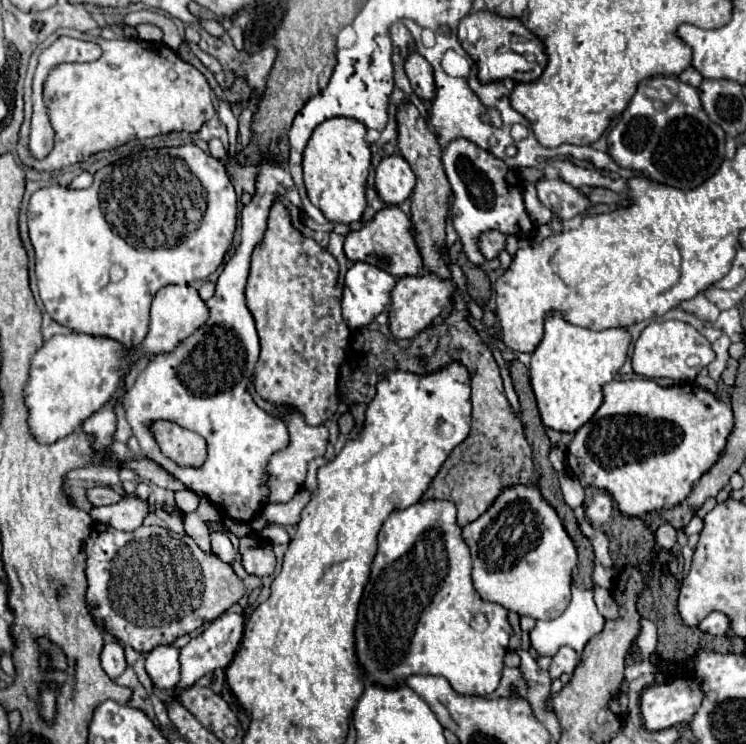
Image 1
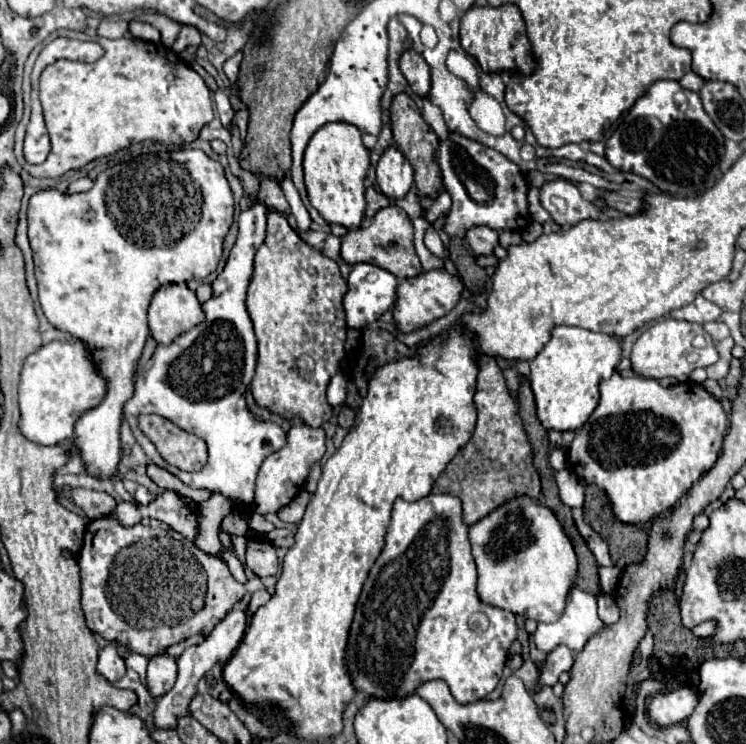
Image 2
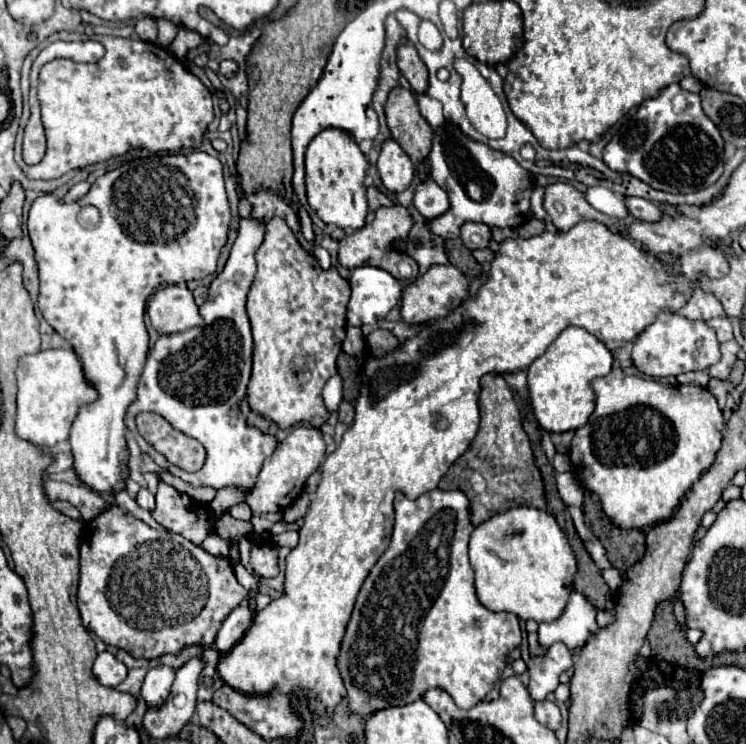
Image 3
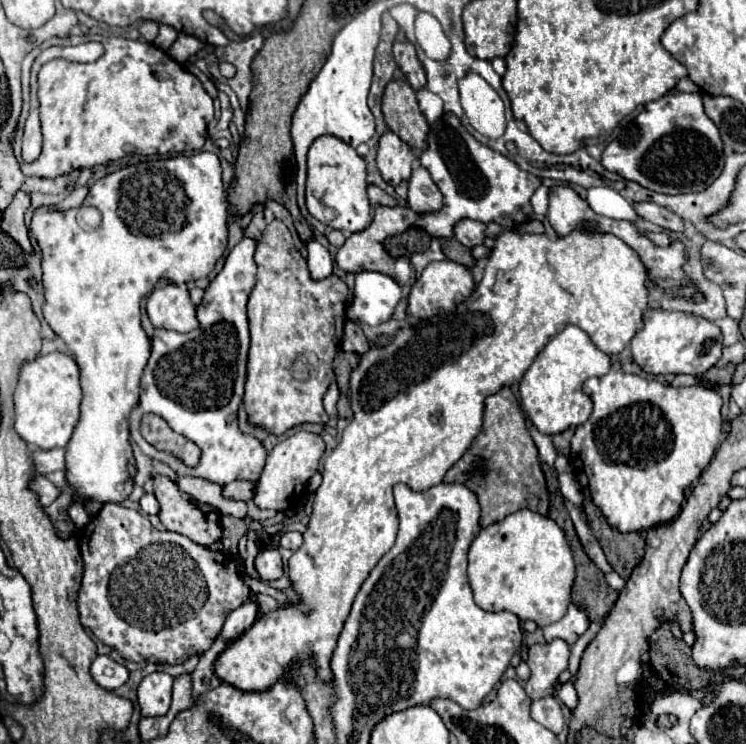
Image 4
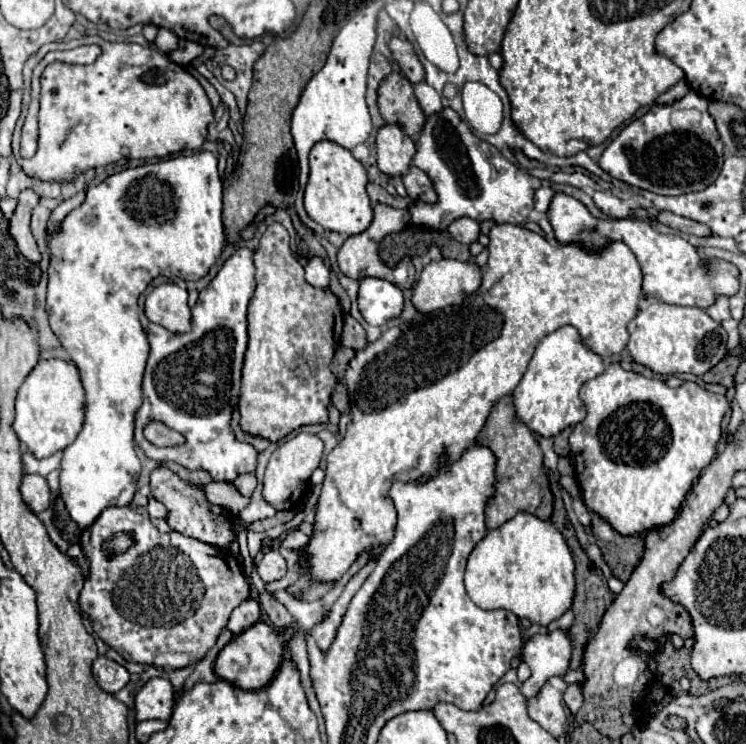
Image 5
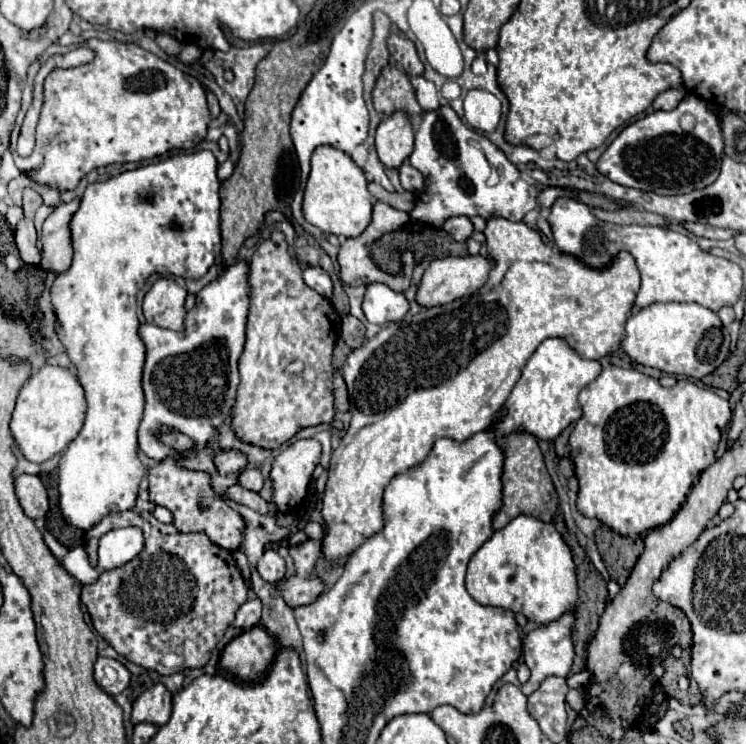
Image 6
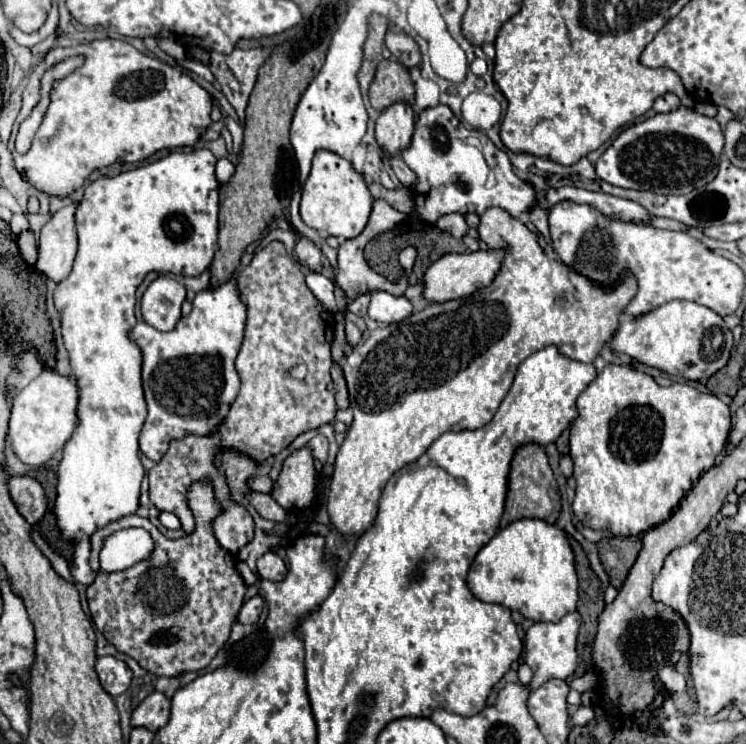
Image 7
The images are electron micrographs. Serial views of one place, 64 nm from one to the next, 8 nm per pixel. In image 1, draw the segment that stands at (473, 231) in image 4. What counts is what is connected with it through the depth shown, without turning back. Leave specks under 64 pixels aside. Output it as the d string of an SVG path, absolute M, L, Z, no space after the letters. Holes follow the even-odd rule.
M486 232L480 238L480 250L486 256L486 260L494 260L498 258L498 254L506 248L506 236L502 232Z

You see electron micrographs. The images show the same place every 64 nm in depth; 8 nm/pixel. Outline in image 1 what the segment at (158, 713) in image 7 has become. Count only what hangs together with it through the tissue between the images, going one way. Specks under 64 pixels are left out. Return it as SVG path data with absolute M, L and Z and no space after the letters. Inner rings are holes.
M160 644L146 654L146 672L160 688L174 688L180 680L180 648Z

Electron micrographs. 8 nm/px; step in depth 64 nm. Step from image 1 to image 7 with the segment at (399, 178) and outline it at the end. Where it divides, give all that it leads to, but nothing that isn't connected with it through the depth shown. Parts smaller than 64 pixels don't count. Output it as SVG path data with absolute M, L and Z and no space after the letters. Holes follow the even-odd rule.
M392 104L376 120L376 142L386 158L400 156L414 134L414 110L408 104Z

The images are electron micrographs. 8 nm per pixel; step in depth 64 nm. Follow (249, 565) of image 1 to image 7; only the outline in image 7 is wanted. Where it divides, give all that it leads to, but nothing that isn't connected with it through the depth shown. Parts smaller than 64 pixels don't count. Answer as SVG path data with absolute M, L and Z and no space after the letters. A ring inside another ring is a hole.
M266 552L260 560L258 560L258 574L264 580L272 580L272 582L280 582L286 576L286 564L284 560L274 554L274 552Z

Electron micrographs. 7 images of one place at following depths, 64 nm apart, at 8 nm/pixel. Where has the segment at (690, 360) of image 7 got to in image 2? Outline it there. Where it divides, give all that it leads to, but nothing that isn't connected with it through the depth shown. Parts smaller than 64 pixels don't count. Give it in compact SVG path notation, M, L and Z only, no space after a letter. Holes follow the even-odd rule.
M666 318L658 320L652 326L644 330L644 334L634 342L632 346L632 370L640 376L646 378L678 378L680 382L688 382L690 374L694 368L706 368L718 360L718 352L714 348L714 340L702 330L700 324L686 322L686 320L676 320L676 318ZM696 336L702 336L706 340L704 348L694 348ZM688 358L698 358L696 364L690 364Z

